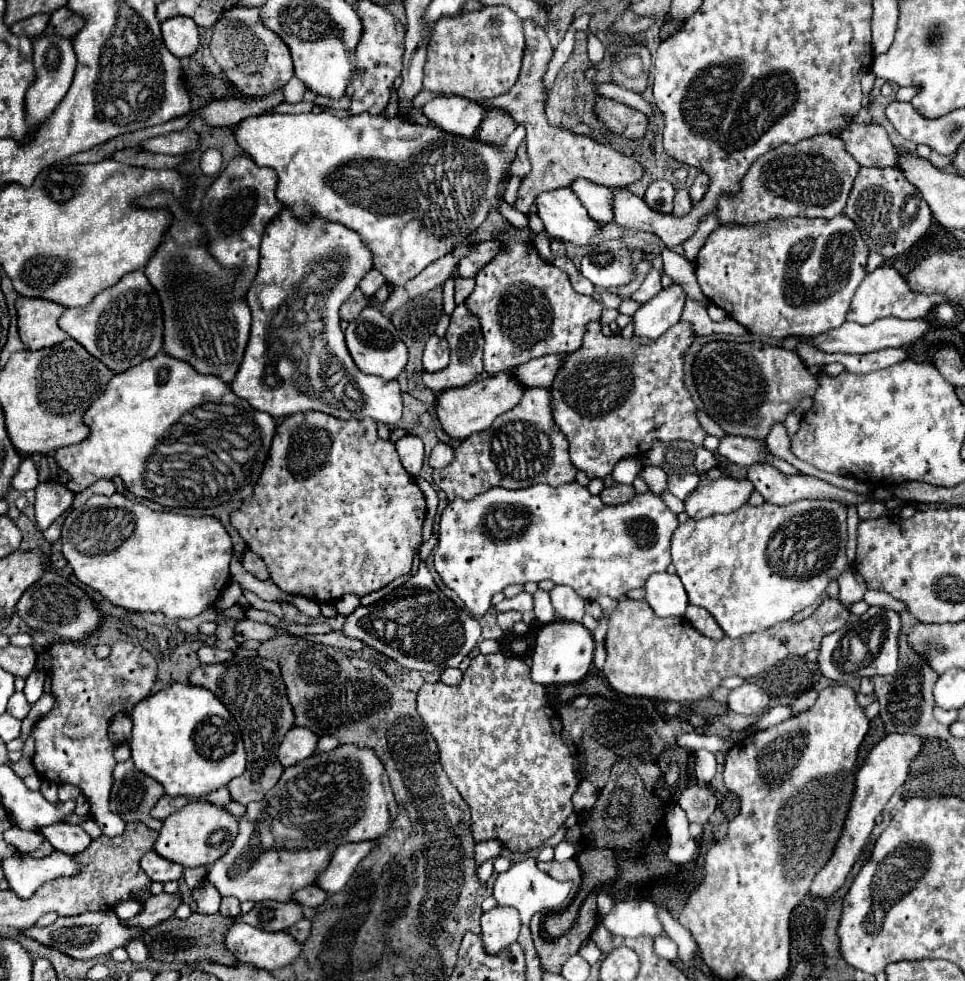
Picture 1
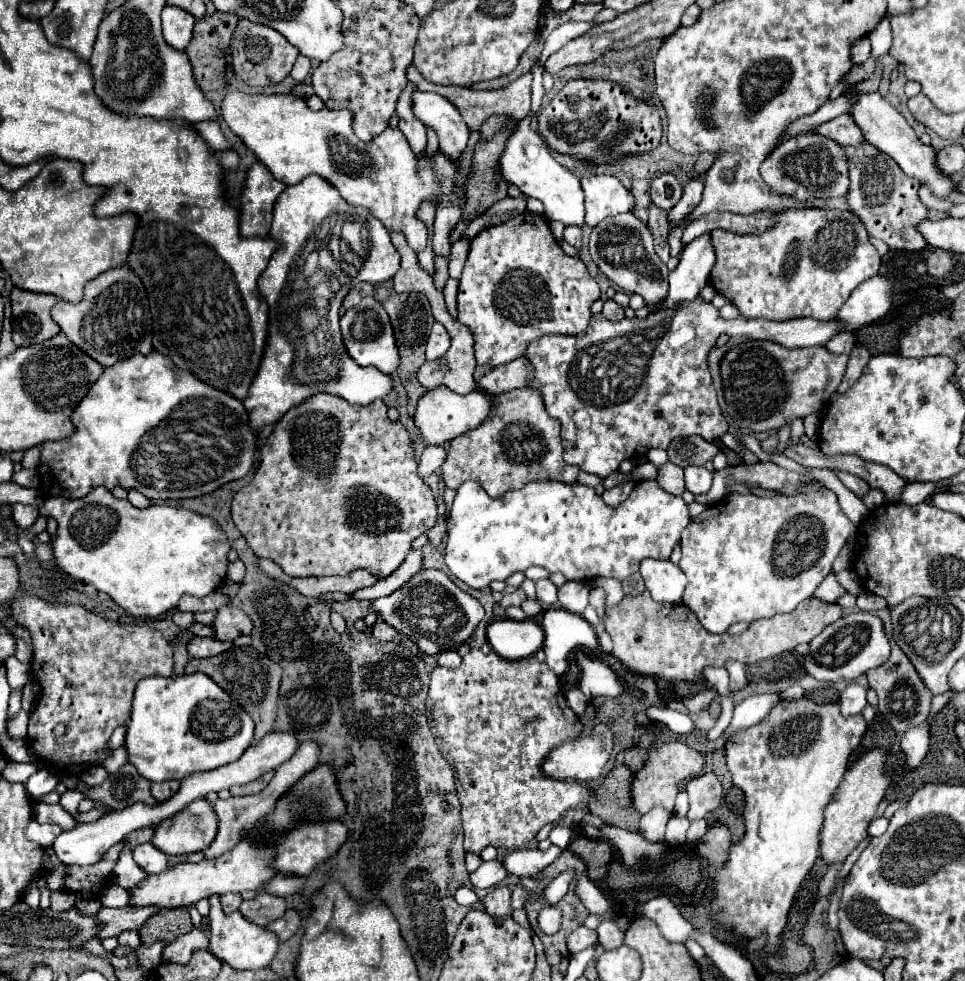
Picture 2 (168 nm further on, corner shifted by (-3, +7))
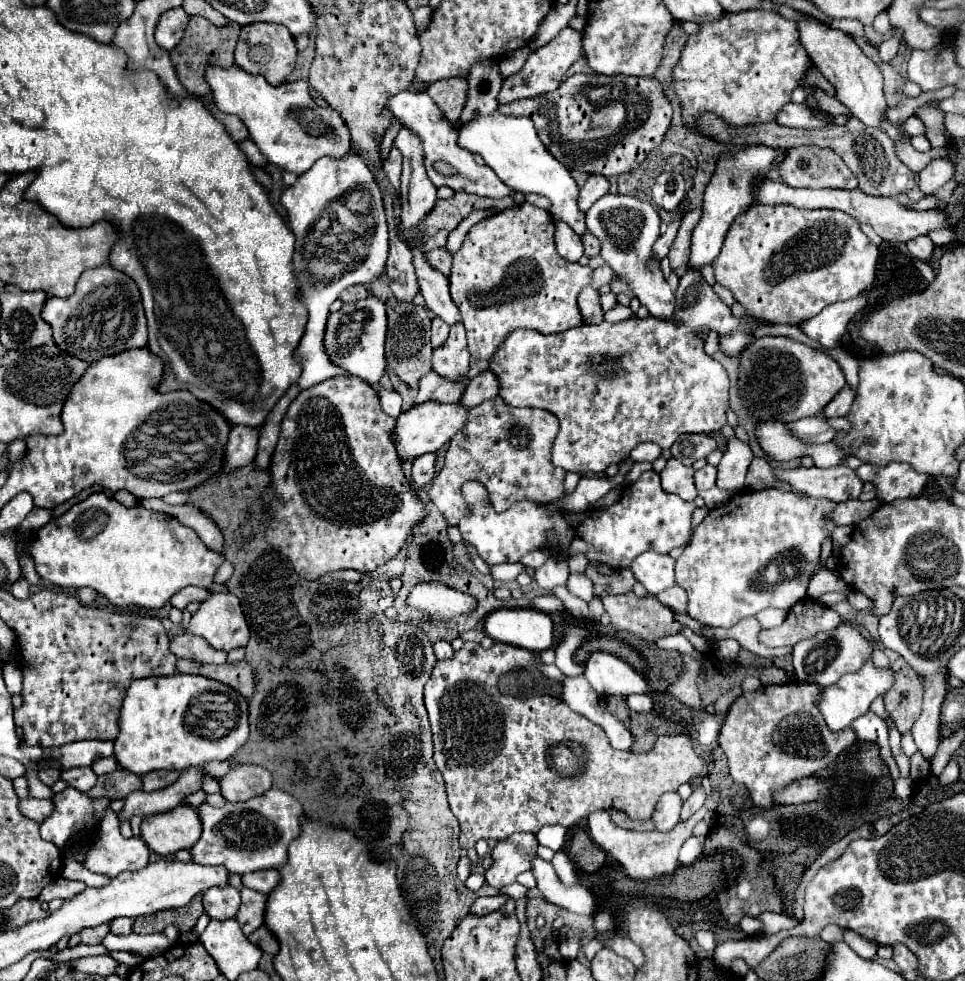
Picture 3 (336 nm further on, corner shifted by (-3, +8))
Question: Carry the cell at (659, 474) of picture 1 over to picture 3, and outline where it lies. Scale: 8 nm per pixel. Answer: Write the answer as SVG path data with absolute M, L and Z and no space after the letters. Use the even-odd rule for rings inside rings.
M674 457L668 459L664 471L660 473L662 489L668 493L678 495L684 501L694 501L698 497L696 485L694 485L694 469L682 465Z

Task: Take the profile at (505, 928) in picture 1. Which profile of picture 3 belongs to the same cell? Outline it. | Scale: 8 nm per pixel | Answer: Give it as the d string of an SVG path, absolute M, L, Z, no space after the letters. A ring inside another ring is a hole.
M516 833L504 841L498 841L490 855L492 867L486 871L488 885L502 889L516 881L522 871L532 869L532 859L536 857L538 841L534 833Z

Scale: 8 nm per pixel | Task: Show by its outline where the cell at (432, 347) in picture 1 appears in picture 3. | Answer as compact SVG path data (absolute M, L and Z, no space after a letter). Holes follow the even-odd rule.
M440 317L432 319L432 347L434 349L440 347L448 339L448 331L450 331L450 327L444 321L440 321Z

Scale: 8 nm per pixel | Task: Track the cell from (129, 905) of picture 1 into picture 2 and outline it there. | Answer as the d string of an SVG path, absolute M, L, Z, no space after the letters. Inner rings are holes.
M110 882L110 884L102 890L100 902L102 902L102 906L108 906L108 908L122 908L122 906L130 904L128 890L124 890L122 886L118 886L118 884L112 884L112 882Z

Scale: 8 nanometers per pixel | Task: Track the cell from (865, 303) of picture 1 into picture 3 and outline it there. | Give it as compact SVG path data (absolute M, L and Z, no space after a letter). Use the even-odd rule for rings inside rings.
M858 295L848 301L840 301L836 305L828 305L828 309L822 309L820 315L800 323L798 327L814 341L822 343L824 347L836 347L842 333L846 331L848 321L854 317L854 313L862 311L866 305L866 297Z

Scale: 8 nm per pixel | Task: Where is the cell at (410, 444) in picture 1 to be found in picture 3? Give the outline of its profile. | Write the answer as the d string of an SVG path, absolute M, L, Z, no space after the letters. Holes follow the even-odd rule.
M376 387L376 395L380 399L382 409L392 415L398 417L402 413L402 397L394 391L394 389L386 389L386 387Z

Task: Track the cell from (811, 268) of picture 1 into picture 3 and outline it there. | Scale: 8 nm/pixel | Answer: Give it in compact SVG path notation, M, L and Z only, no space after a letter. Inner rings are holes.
M754 205L734 219L712 267L716 281L726 285L750 315L798 325L824 307L866 291L874 281L876 261L878 247L844 211Z

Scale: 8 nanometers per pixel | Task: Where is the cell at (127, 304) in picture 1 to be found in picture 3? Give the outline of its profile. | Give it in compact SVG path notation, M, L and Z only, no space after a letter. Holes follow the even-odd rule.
M110 265L86 269L76 291L68 299L46 297L42 319L52 327L54 343L72 357L94 363L106 355L118 355L132 347L146 347L146 317L136 283Z

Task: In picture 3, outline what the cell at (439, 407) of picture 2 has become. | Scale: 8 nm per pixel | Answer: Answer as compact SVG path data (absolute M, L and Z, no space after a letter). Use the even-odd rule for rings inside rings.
M428 401L428 403L416 405L408 411L402 411L400 417L396 419L396 429L392 431L400 461L404 463L404 461L412 461L424 453L436 453L446 441L450 441L458 431L464 429L466 421L468 421L468 411L460 403L442 405L442 403Z

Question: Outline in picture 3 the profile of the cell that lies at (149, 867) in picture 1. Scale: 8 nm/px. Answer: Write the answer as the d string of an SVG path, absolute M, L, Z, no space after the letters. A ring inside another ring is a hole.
M110 811L100 823L96 845L86 855L86 867L94 873L116 877L122 871L140 871L148 865L150 849L140 837L124 839L116 825L116 813Z

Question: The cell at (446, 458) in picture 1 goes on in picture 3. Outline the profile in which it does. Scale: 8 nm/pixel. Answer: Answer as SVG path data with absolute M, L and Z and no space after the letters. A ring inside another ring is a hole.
M428 453L424 457L414 459L414 463L412 463L412 481L418 487L424 487L434 479L434 475L436 475L434 463L436 463L436 455L434 453Z

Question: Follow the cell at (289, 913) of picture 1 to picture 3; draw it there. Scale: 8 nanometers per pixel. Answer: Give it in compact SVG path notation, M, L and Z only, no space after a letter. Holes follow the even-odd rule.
M242 889L242 905L236 913L236 921L240 923L240 929L244 935L250 935L264 923L264 911L266 911L266 895L252 891L252 889Z

